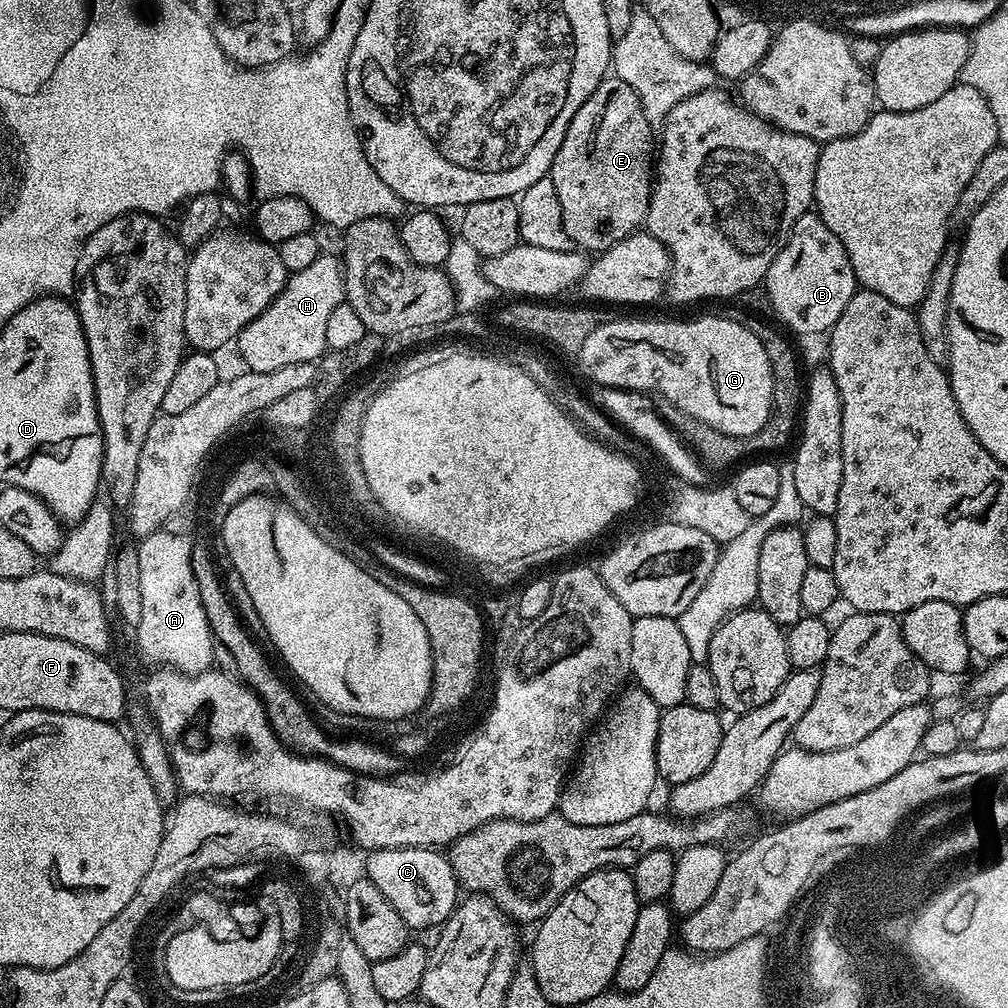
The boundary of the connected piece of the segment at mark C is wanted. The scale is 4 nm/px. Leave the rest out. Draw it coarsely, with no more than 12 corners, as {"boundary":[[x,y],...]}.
{"boundary":[[377,848],[366,879],[409,929],[456,911],[456,875],[435,848]]}

